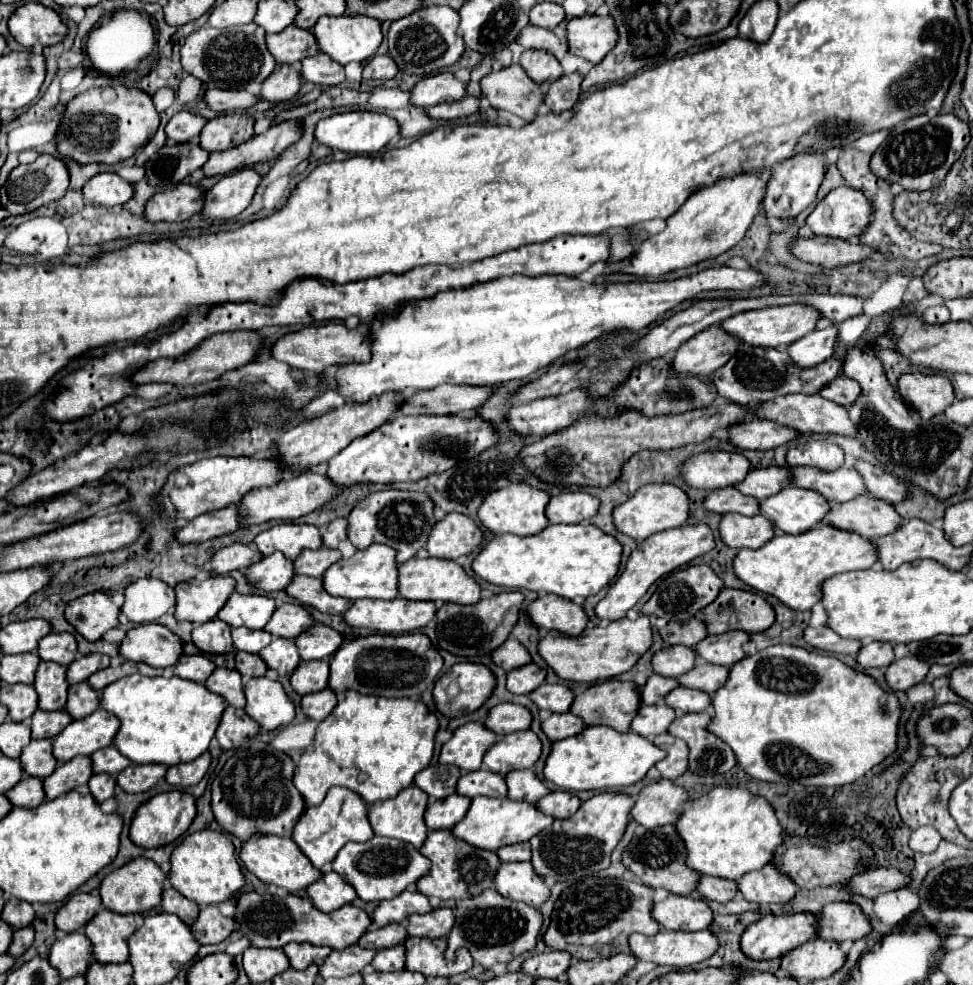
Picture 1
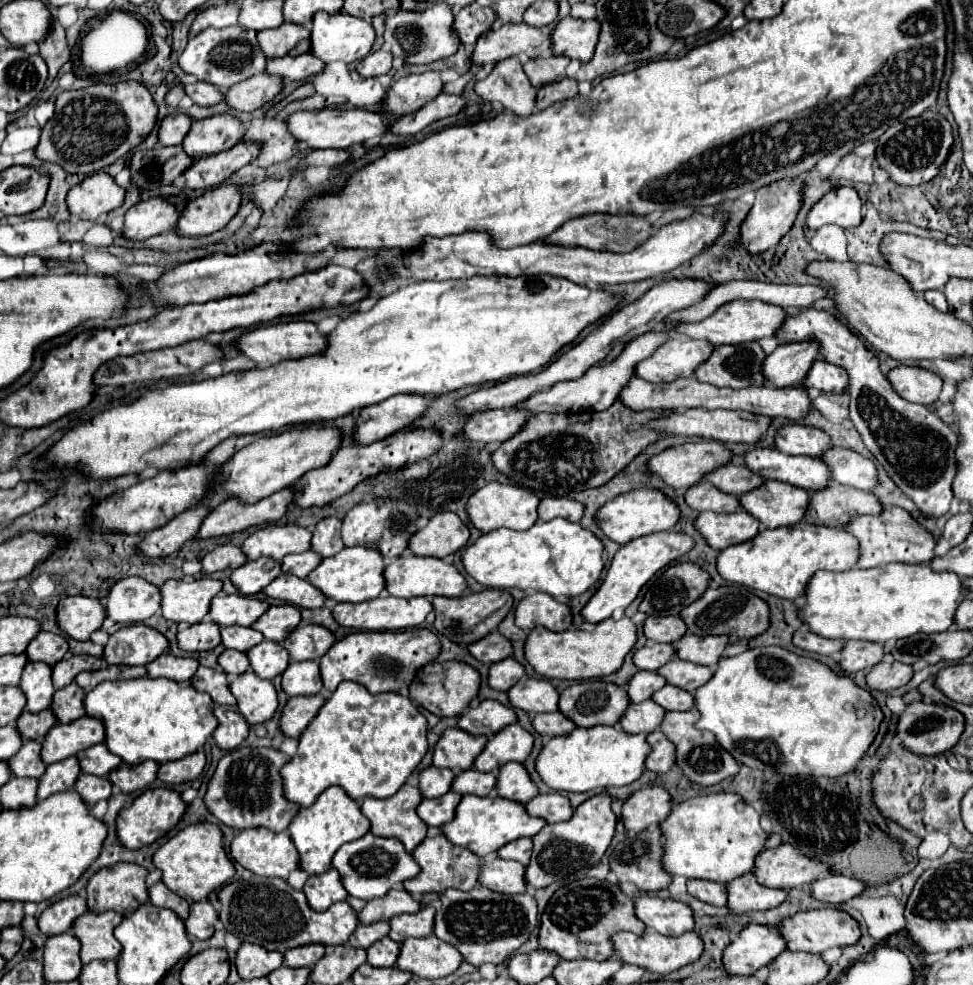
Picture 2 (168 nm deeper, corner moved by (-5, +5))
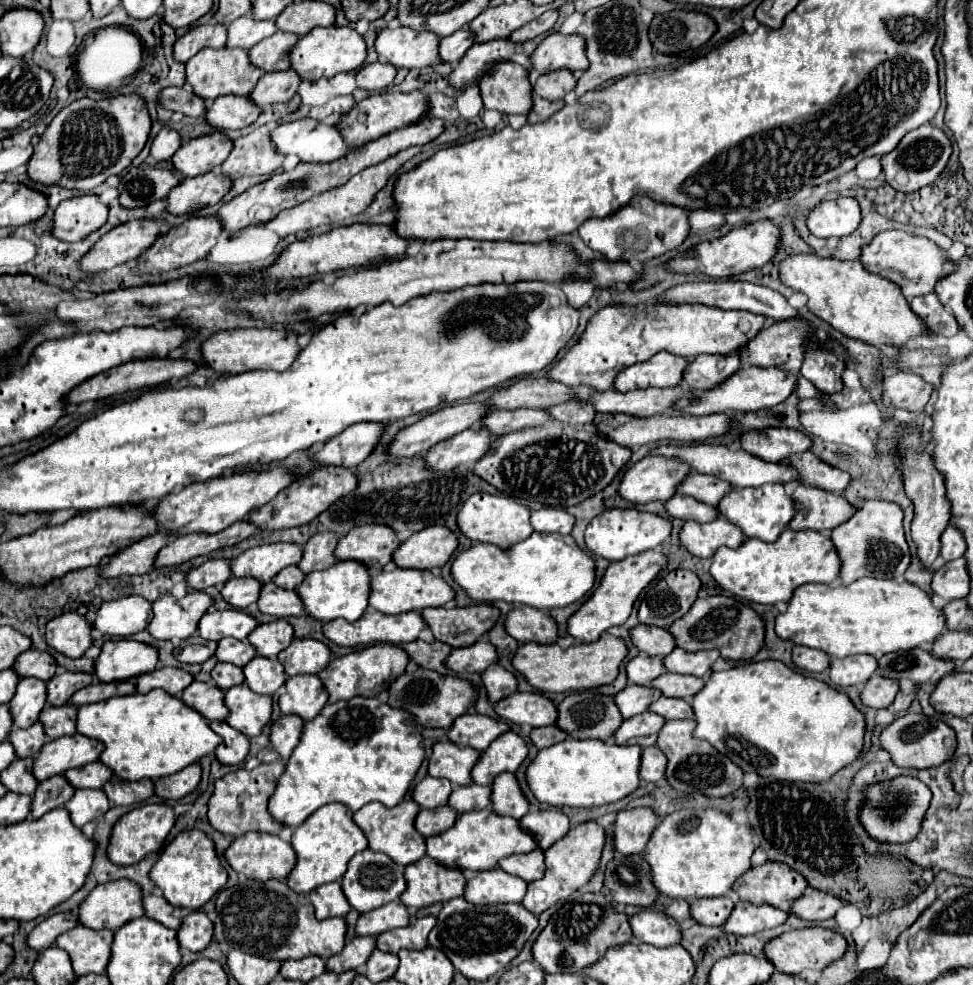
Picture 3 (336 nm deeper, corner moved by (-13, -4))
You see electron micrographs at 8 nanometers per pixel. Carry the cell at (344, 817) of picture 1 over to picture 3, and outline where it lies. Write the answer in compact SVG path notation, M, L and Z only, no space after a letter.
M329 804L313 812L313 816L305 820L305 824L295 828L291 836L291 846L297 854L297 864L287 876L287 886L297 894L309 894L321 884L337 882L345 874L347 862L357 852L367 848L367 840L343 804Z

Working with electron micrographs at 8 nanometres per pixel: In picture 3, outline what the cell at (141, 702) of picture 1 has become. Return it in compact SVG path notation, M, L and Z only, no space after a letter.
M161 690L79 706L77 732L105 744L99 762L111 768L111 772L121 780L157 780L161 776L171 776L201 760L221 742L221 736L209 728L207 720L201 718L197 710Z

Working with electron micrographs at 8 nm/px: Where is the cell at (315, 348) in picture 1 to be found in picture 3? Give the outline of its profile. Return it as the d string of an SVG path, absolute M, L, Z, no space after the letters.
M233 328L211 334L201 344L199 350L207 366L213 368L217 374L241 374L249 370L283 372L285 368L289 368L289 364L293 364L301 348L297 344L295 332L273 330L273 328Z

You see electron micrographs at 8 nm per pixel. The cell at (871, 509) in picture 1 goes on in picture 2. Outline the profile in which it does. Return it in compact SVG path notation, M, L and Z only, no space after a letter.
M833 483L827 489L813 491L809 495L811 503L805 521L813 525L845 527L857 515L879 515L883 511L883 505L873 493L839 483Z

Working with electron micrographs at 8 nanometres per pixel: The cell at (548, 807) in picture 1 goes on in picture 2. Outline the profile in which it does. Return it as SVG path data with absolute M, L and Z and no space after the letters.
M549 793L549 795L537 795L525 805L529 815L543 817L547 823L555 821L567 821L573 815L571 801L561 793Z

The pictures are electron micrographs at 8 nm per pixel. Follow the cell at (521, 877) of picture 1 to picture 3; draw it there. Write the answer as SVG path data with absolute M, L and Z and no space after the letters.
M495 868L469 878L463 896L471 904L507 904L521 902L525 892L527 884L521 878Z

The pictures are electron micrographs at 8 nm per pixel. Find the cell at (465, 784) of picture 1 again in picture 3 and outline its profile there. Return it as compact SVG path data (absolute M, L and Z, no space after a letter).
M469 784L469 786L461 786L455 788L447 800L447 804L457 812L457 814L465 814L465 812L473 812L473 810L483 810L489 808L491 798L489 798L489 786L477 786L477 784Z

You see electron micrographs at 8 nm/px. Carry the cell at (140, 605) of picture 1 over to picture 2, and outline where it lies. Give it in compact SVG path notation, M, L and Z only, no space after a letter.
M125 577L113 585L105 609L117 623L141 623L161 609L161 589L141 577Z

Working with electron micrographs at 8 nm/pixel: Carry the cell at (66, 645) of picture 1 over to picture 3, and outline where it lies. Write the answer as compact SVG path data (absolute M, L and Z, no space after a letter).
M29 648L21 656L17 656L13 670L19 674L19 678L31 678L33 676L39 680L49 680L49 678L53 678L57 664L49 652Z

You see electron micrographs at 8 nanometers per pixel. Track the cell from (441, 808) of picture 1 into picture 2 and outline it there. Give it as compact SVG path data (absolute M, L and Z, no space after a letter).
M449 791L437 799L423 799L417 807L417 813L429 827L441 827L441 823L449 823L449 819L453 819L453 811L457 809L459 801L461 795Z

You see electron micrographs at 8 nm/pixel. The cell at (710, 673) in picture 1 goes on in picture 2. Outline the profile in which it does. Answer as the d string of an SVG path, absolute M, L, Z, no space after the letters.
M673 659L665 667L661 667L657 673L663 675L667 679L667 683L681 687L689 693L697 691L697 687L705 685L713 677L713 669L693 665L693 663L685 663L683 659Z

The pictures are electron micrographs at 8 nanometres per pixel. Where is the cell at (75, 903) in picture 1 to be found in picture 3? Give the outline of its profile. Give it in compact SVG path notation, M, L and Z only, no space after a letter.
M61 912L61 914L53 914L49 918L45 918L41 924L37 924L31 934L27 936L27 946L35 952L41 952L49 946L55 944L57 936L75 928L79 922L71 912Z

